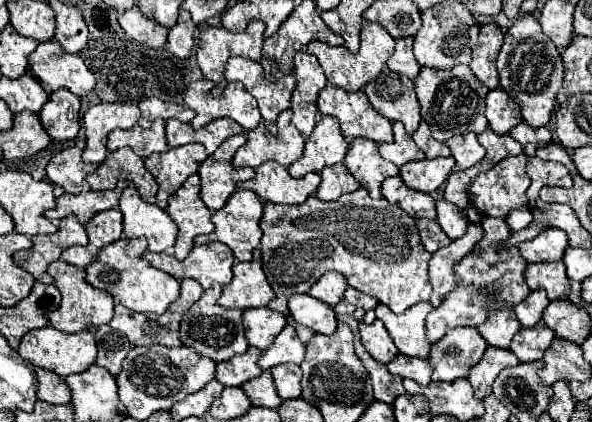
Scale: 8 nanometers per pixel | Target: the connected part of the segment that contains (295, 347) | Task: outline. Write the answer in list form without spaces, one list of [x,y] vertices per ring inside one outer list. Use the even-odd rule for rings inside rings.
[[[286,326],[274,338],[274,344],[268,350],[262,352],[262,358],[260,358],[258,364],[260,364],[262,370],[272,370],[274,366],[284,364],[284,362],[300,364],[304,360],[304,354],[306,354],[306,346],[298,340],[296,328]]]

